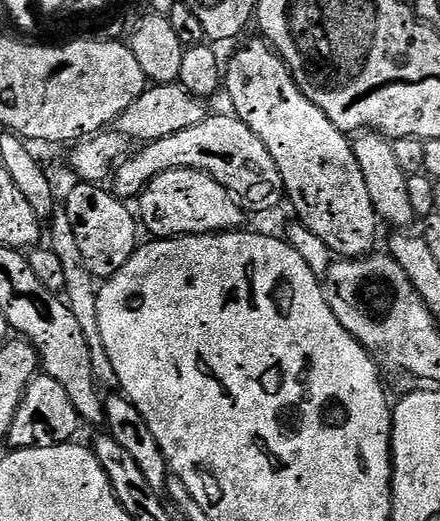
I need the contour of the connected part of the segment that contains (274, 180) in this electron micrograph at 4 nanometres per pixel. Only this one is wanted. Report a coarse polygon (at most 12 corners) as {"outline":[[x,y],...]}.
{"outline":[[209,115],[116,166],[118,197],[200,169],[250,208],[284,204],[281,167],[240,117]]}

